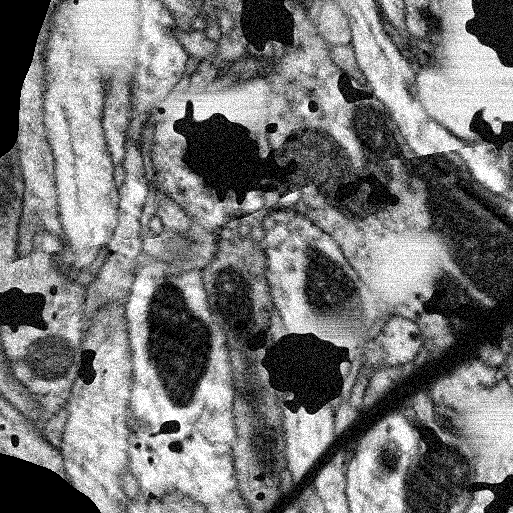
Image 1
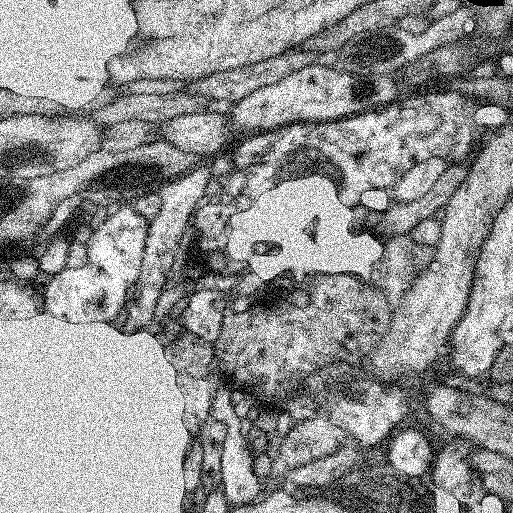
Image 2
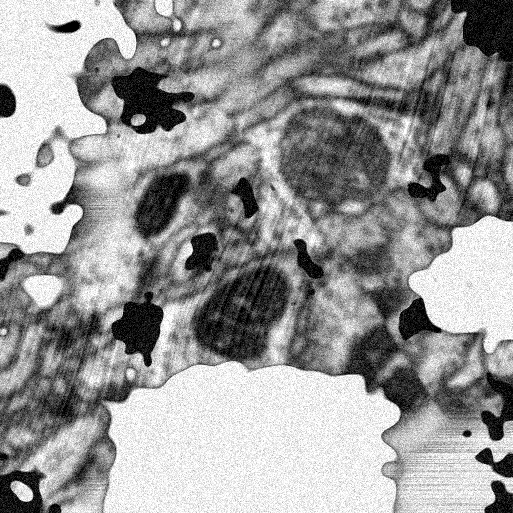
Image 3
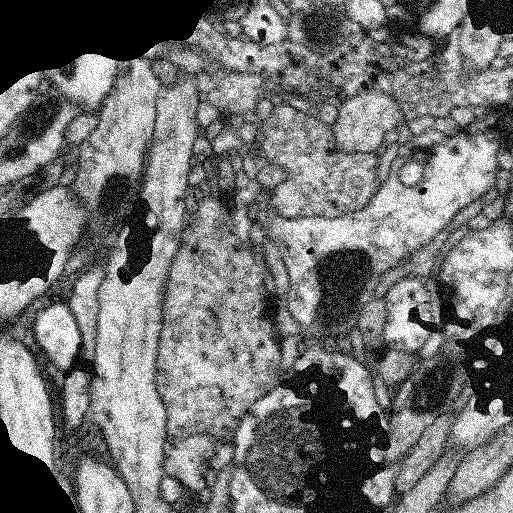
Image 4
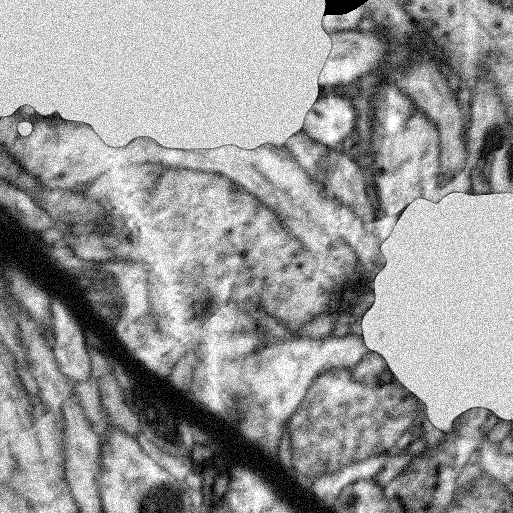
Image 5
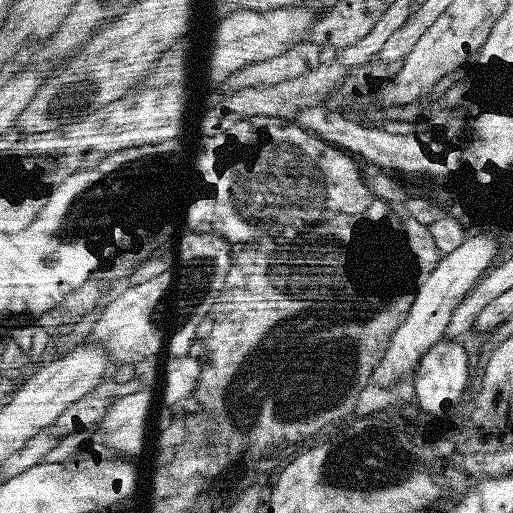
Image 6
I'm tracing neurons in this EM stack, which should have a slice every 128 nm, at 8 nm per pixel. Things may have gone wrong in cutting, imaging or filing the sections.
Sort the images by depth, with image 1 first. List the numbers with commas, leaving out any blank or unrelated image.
1, 6, 3, 4, 5, 2

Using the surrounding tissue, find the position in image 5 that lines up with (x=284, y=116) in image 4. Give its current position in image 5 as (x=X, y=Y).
(x=405, y=418)

